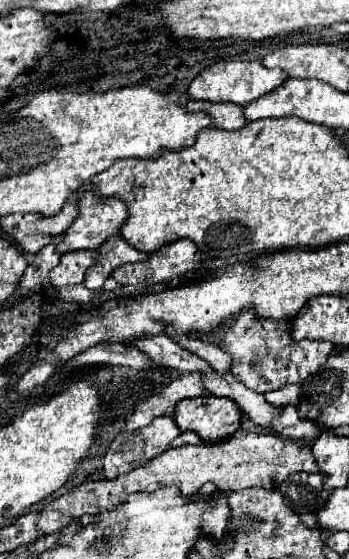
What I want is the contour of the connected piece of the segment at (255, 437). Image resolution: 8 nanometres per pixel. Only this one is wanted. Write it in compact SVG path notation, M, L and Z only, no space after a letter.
M245 433L237 435L225 443L215 445L183 445L171 447L161 455L155 455L145 465L133 469L131 473L119 475L113 481L89 481L83 483L63 497L51 501L39 515L39 529L43 533L57 533L67 527L73 519L85 515L99 515L103 511L113 511L119 507L131 493L145 491L153 493L163 487L179 487L181 495L189 497L197 493L203 483L211 481L221 491L241 491L247 487L263 487L263 489L277 489L287 477L295 473L317 473L319 465L311 453L309 445L303 445L293 439L285 439L273 433Z

